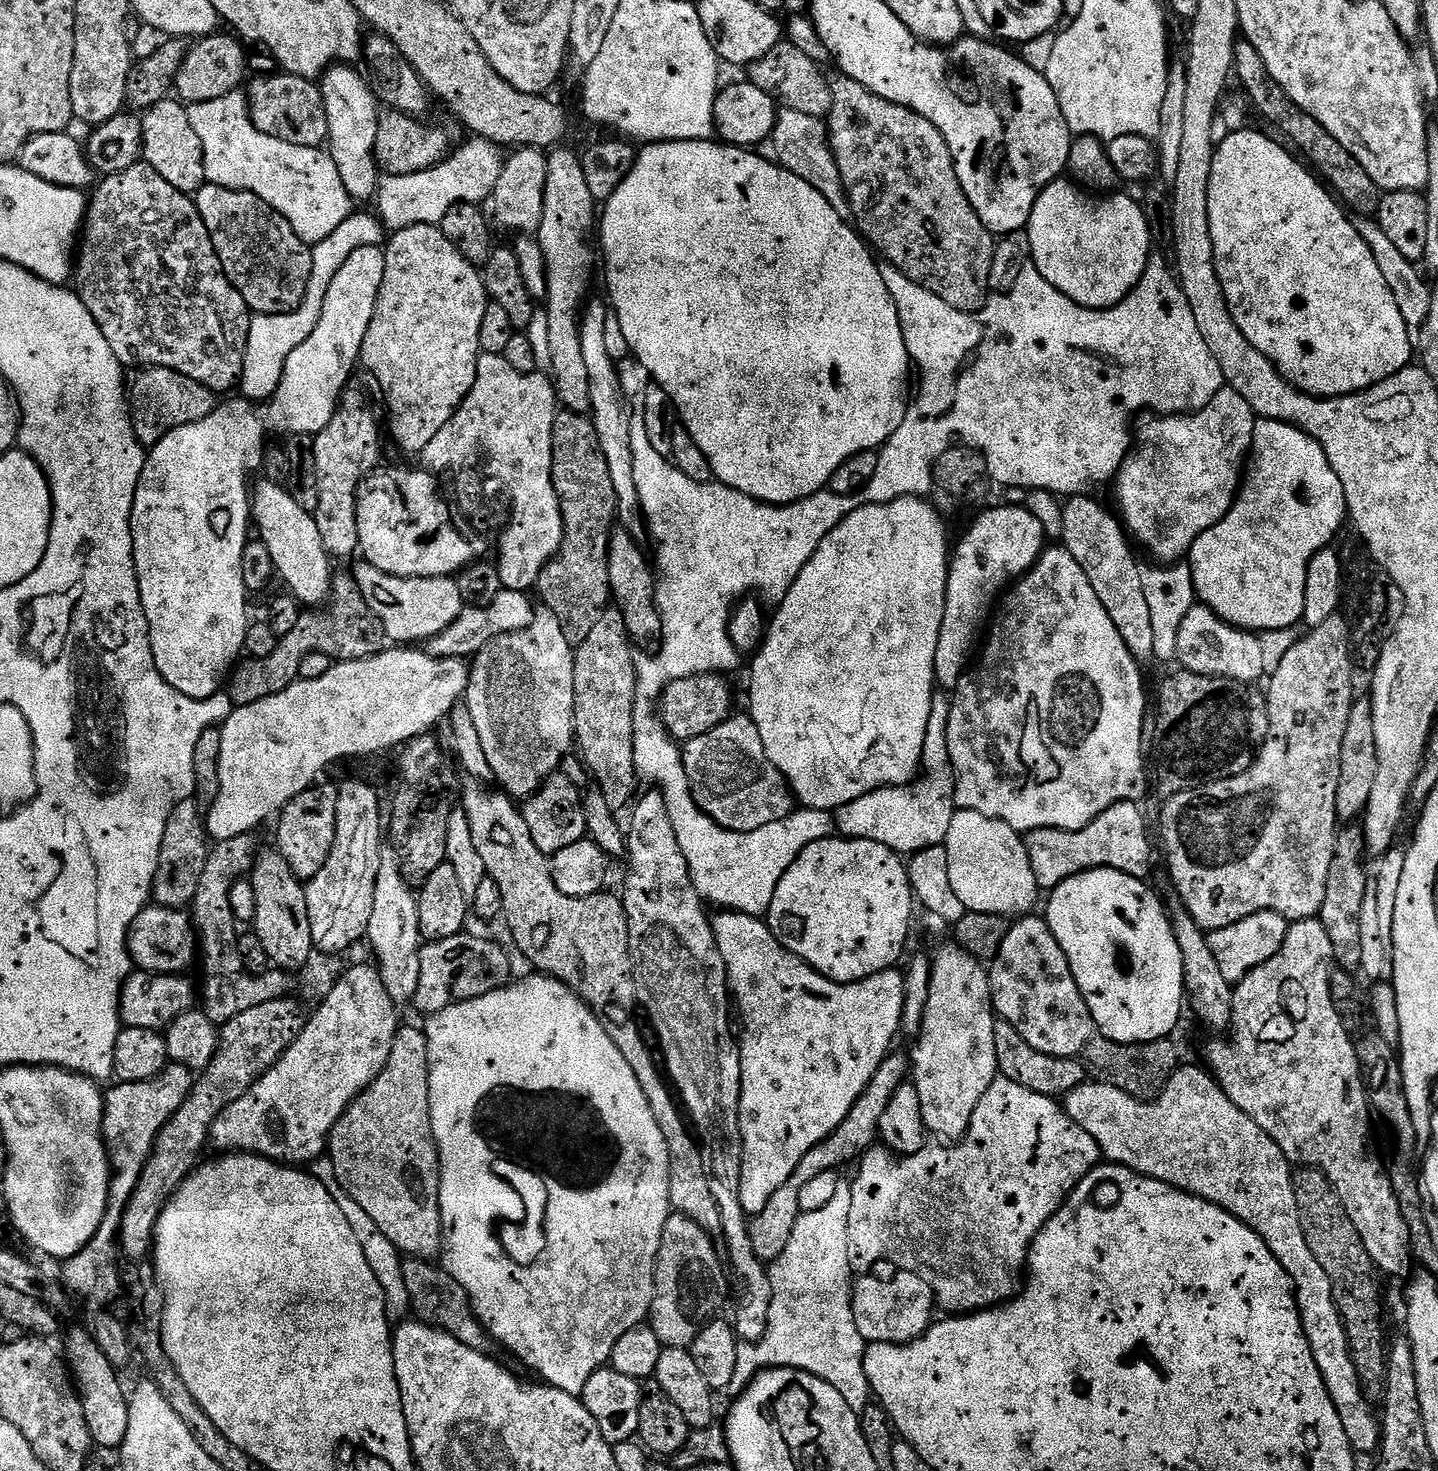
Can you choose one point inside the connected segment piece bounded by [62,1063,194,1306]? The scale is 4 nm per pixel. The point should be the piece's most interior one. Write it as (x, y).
(134, 1114)

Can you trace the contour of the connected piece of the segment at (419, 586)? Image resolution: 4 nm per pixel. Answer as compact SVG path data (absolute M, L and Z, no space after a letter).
M360 562L354 569L356 582L366 598L366 606L375 614L376 621L389 641L400 646L416 646L442 634L464 612L466 601L457 581L451 576L438 579L402 578L378 570L373 564Z

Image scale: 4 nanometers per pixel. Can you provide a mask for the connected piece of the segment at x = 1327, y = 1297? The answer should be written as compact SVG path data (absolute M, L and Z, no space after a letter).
M1177 1068L1170 1082L1166 1082L1162 1094L1151 1102L1136 1100L1109 1084L1085 1082L1063 1097L1062 1107L1069 1118L1078 1122L1078 1126L1082 1126L1082 1130L1086 1130L1090 1138L1094 1138L1105 1161L1121 1164L1123 1168L1129 1168L1140 1176L1149 1176L1171 1188L1179 1188L1192 1196L1209 1200L1222 1210L1234 1214L1234 1218L1250 1226L1250 1230L1254 1230L1254 1234L1258 1234L1262 1242L1266 1242L1274 1258L1278 1258L1282 1270L1286 1270L1292 1280L1302 1330L1306 1334L1306 1342L1310 1342L1310 1354L1314 1354L1314 1362L1322 1374L1326 1390L1342 1418L1342 1430L1346 1430L1346 1438L1352 1451L1357 1454L1375 1453L1380 1446L1382 1424L1377 1413L1376 1416L1372 1413L1373 1405L1364 1395L1358 1370L1354 1370L1350 1346L1346 1342L1346 1330L1340 1321L1338 1306L1334 1306L1330 1278L1326 1278L1326 1270L1318 1266L1318 1258L1314 1258L1310 1246L1306 1246L1302 1222L1298 1218L1298 1198L1294 1198L1293 1165L1284 1157L1274 1138L1270 1138L1270 1134L1266 1134L1266 1130L1262 1130L1262 1126L1258 1126L1258 1122L1254 1122L1250 1114L1238 1110L1238 1106L1230 1102L1230 1098L1220 1089L1215 1079L1201 1068Z

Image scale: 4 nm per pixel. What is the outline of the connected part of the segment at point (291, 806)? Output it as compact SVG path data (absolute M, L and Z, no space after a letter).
M321 786L307 788L298 798L294 798L278 813L280 825L276 828L275 847L286 858L293 874L301 882L307 882L326 866L326 858L330 858L330 850L334 846L336 833L336 798L335 795Z

